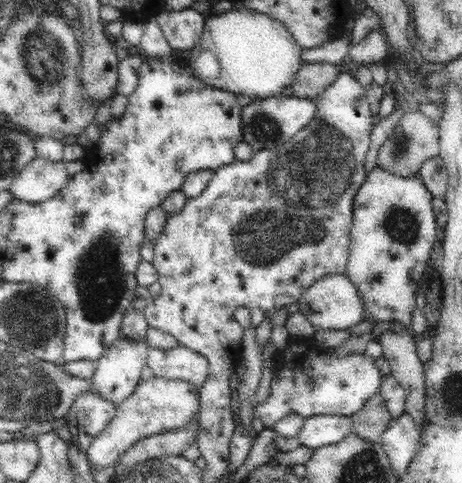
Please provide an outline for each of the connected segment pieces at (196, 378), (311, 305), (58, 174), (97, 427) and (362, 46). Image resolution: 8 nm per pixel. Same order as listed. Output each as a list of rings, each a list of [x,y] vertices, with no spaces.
[[[180,344],[169,349],[150,347],[147,365],[152,368],[154,377],[184,379],[198,388],[203,385],[209,373],[209,360]]]
[[[328,274],[316,280],[310,288],[303,290],[298,298],[299,311],[315,326],[322,330],[344,330],[363,321],[365,308],[356,287],[345,274]]]
[[[37,156],[15,176],[9,191],[18,200],[41,203],[54,198],[69,177],[63,161],[54,162]]]
[[[78,393],[70,410],[64,417],[66,420],[76,423],[80,430],[84,430],[95,437],[100,434],[116,414],[117,405],[104,400],[98,393]]]
[[[370,30],[363,40],[349,46],[350,60],[360,65],[385,62],[390,58],[390,47],[383,30]]]

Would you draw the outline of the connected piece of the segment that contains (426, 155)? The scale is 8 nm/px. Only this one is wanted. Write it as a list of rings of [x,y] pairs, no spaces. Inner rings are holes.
[[[419,110],[404,113],[398,120],[393,134],[382,143],[377,156],[377,165],[400,178],[412,178],[418,174],[422,163],[439,154],[439,126]]]

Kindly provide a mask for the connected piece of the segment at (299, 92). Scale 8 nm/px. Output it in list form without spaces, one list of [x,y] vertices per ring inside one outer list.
[[[303,63],[291,84],[293,95],[298,98],[314,100],[324,88],[334,84],[339,73],[340,69],[336,65]]]

